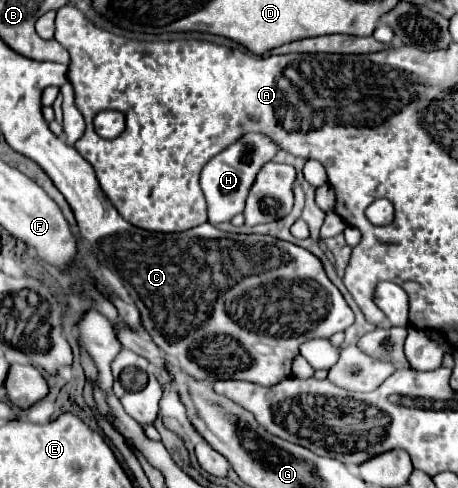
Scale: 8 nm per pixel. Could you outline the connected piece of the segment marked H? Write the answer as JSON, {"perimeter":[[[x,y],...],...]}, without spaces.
{"perimeter":[[[245,134],[241,140],[237,140],[235,144],[231,144],[229,148],[225,148],[221,154],[217,154],[207,162],[207,166],[201,172],[201,190],[207,200],[207,212],[211,224],[229,222],[235,214],[243,212],[245,198],[255,182],[257,172],[265,162],[269,162],[275,156],[277,150],[279,150],[277,144],[263,134]]]}

